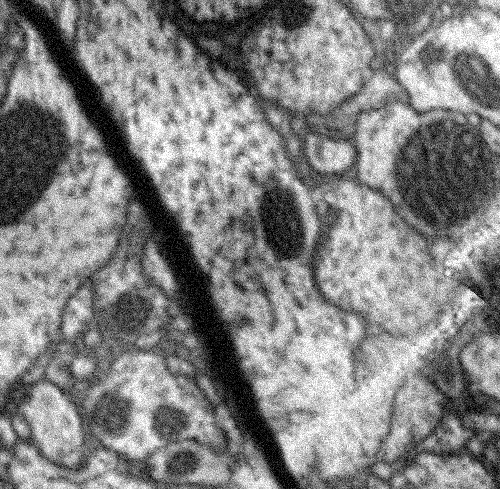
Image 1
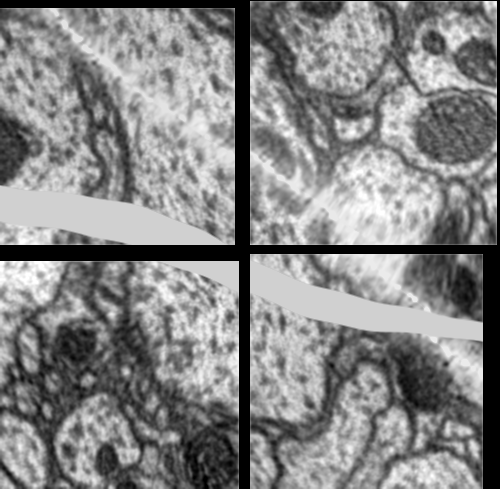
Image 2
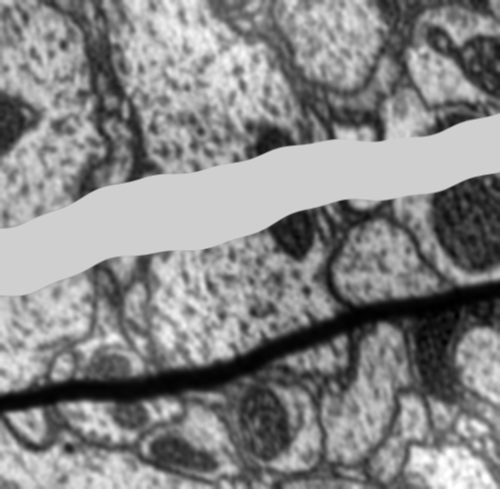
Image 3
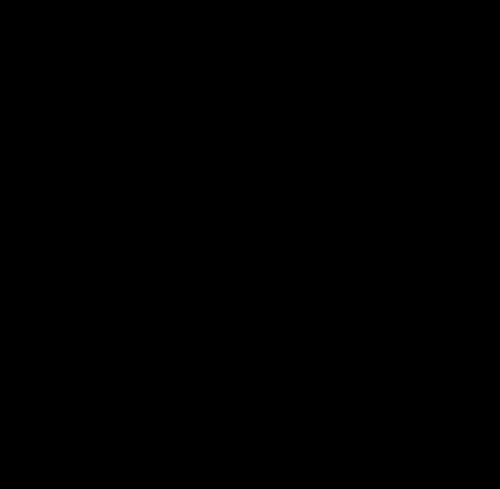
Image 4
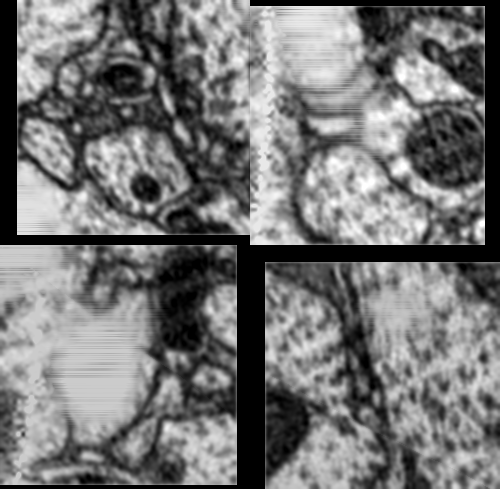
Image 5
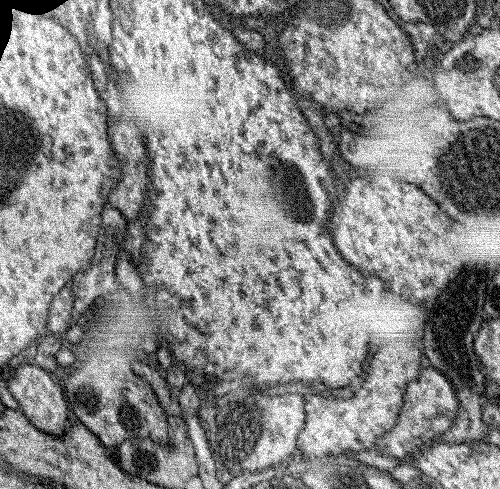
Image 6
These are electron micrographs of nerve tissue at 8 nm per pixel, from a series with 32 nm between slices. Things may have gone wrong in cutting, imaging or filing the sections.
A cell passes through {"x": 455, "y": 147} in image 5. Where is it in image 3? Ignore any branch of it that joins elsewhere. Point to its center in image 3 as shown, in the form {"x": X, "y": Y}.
{"x": 464, "y": 214}

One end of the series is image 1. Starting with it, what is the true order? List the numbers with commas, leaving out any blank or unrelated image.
1, 6, 2, 3, 5

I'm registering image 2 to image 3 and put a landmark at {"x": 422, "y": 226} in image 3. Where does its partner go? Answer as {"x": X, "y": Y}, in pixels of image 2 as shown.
{"x": 407, "y": 143}

